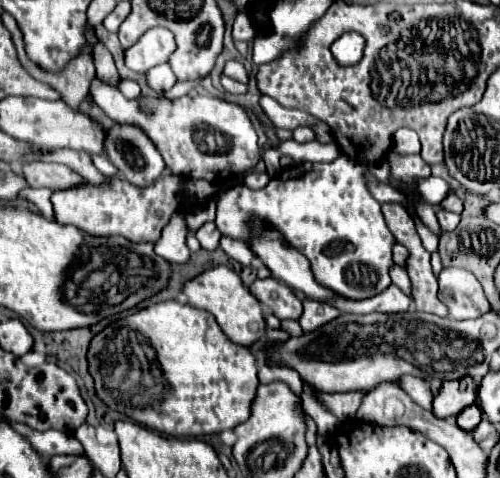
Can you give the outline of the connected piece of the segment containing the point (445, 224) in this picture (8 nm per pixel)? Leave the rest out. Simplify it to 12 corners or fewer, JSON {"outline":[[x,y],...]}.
{"outline":[[436,211],[440,229],[444,233],[452,231],[460,221],[460,215]]}

